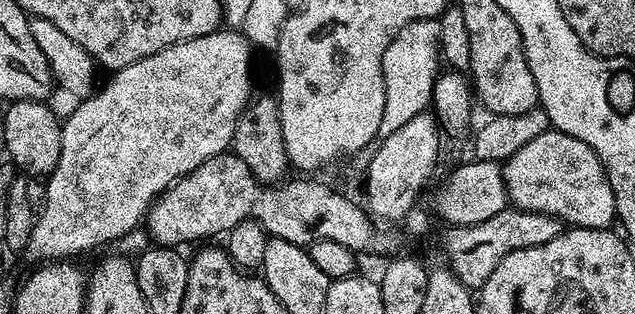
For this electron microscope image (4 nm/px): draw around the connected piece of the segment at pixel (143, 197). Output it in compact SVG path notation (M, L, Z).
M224 27L204 34L202 37L190 38L184 42L167 46L158 53L150 54L146 58L140 58L122 70L113 72L106 85L95 90L87 98L77 102L76 107L70 115L65 117L61 124L62 146L59 153L58 165L55 166L45 182L44 202L41 204L37 214L34 229L30 233L30 241L27 243L24 255L33 263L59 262L76 255L94 249L100 245L110 243L126 233L130 232L139 222L147 216L153 200L164 192L174 180L188 175L203 161L210 157L223 154L230 146L233 137L234 125L238 117L251 102L254 90L252 91L252 75L250 73L250 59L254 53L251 44L239 30Z

